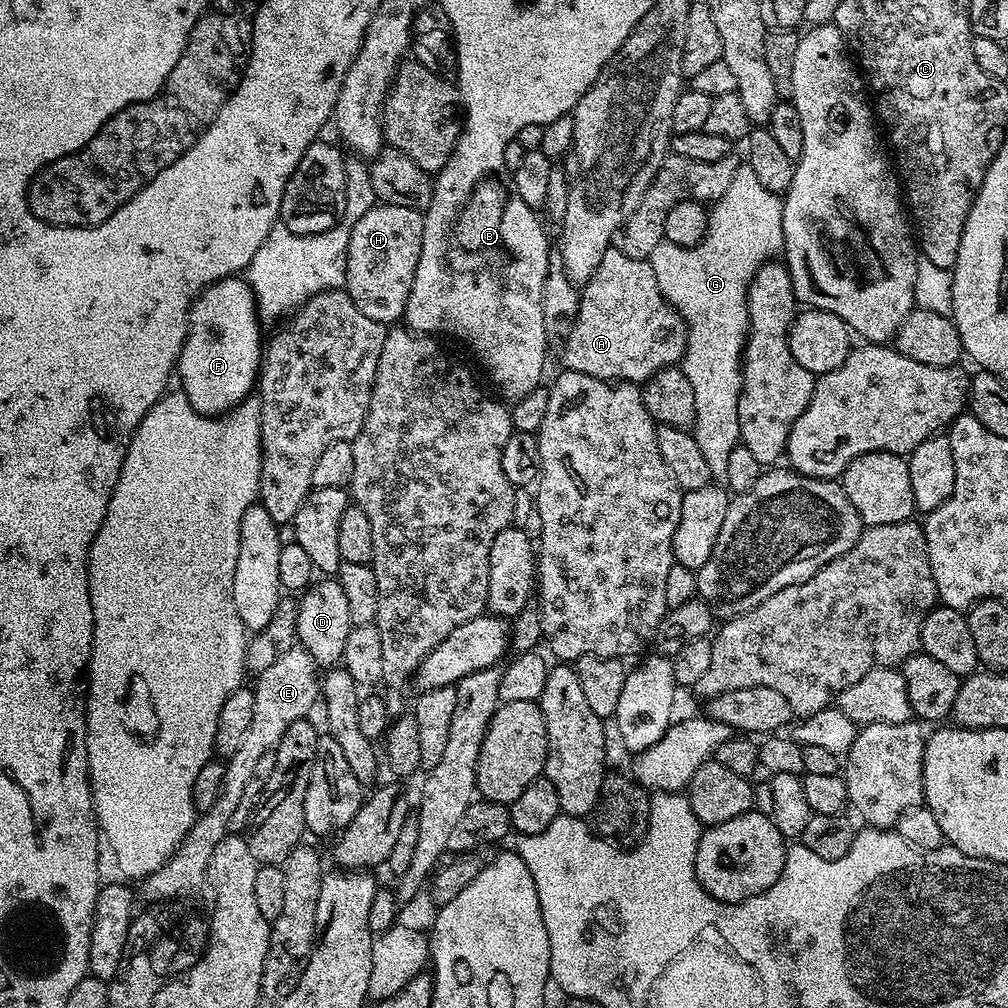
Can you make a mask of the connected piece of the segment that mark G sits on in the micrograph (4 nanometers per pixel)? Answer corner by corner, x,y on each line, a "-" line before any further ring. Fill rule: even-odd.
747,162
741,163
726,194
722,194
722,198
711,205
708,233
702,238
702,242
693,248
683,248
663,239
658,246
654,246
650,257
654,278
658,278
658,290
662,290
662,294
684,319
684,326
688,329
682,367
694,390
696,421
692,423
690,431
716,478
726,476
730,452
740,444
738,398
744,377
744,346
748,343
748,284
763,264
781,255
784,247
783,209
783,199
762,186
762,181
756,177
754,170
750,170

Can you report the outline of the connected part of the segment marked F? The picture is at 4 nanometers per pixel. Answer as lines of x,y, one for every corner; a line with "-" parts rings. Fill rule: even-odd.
247,279
220,280
204,289
188,311
188,337
180,351
179,387
203,416
223,416
253,395
262,363
262,321

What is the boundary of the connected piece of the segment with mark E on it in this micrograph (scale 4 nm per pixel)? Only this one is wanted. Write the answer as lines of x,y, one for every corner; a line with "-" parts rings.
299,646
286,650
278,658
278,662
266,666
255,677
254,683
254,718
246,734
242,734
242,742
234,754
227,757
224,765
224,778
222,790
214,800
210,810
199,813
188,837
180,844
176,855
169,858
153,876
143,881
144,892
152,900
172,900
175,896
196,896
200,887
208,880
207,868
211,866
213,857
216,856
218,842
222,842
229,835
228,823
238,807
238,801
254,775
254,769
262,754
273,751
276,743
286,734
293,722
305,719
312,707
317,707
322,696
322,668
316,659

